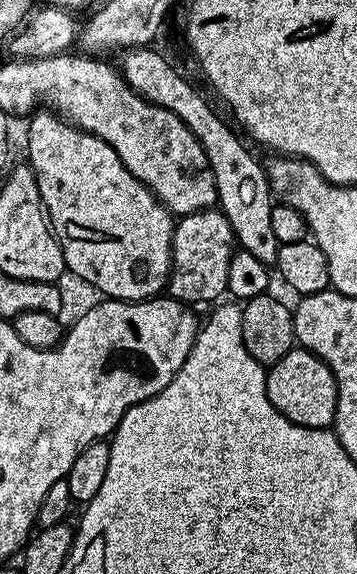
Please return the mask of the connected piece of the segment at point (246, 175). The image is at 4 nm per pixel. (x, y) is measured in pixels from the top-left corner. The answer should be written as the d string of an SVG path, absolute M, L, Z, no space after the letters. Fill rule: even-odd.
M140 47L127 50L121 58L118 69L135 94L142 96L150 104L174 112L174 116L178 116L178 120L182 120L182 124L186 124L186 128L190 128L190 132L194 132L194 136L202 144L214 176L218 208L224 213L226 220L230 220L235 245L250 252L250 256L256 257L264 266L275 267L282 244L278 236L274 236L274 227L270 221L274 199L265 163L260 163L244 147L245 139L216 115L215 108L171 66L166 57L156 51L156 48Z

